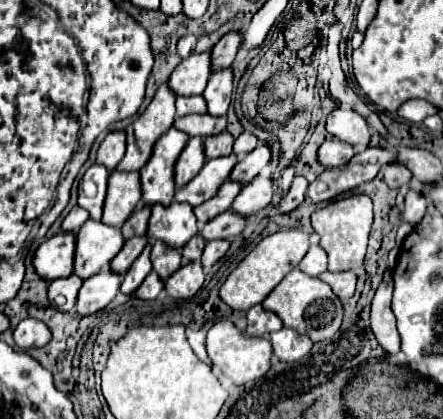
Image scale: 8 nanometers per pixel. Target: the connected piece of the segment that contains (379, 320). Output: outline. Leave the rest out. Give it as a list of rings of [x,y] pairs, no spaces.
[[[387,269],[371,303],[371,329],[379,345],[389,355],[395,355],[399,353],[399,333],[395,327],[395,315],[391,311],[391,295],[393,295],[393,275]]]

